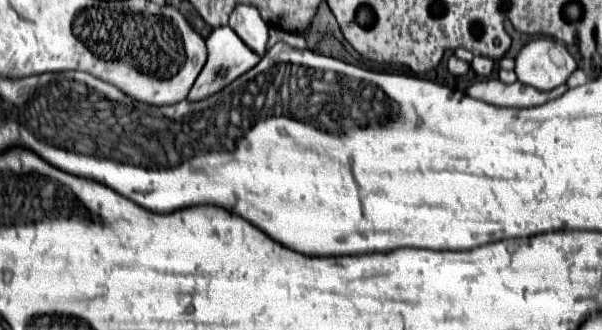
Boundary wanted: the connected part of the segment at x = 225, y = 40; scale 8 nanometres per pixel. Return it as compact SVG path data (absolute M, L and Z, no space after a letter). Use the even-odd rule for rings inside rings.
M221 26L221 28L215 28L211 32L211 36L207 38L207 50L209 50L209 58L207 58L207 64L205 68L201 70L199 78L195 80L187 100L203 100L215 92L219 92L221 88L225 88L227 84L231 84L237 76L245 74L249 68L253 68L261 56L257 56L257 52L253 54L251 48L245 48L245 44L241 44L241 40L237 40L237 34L229 28L229 26Z

